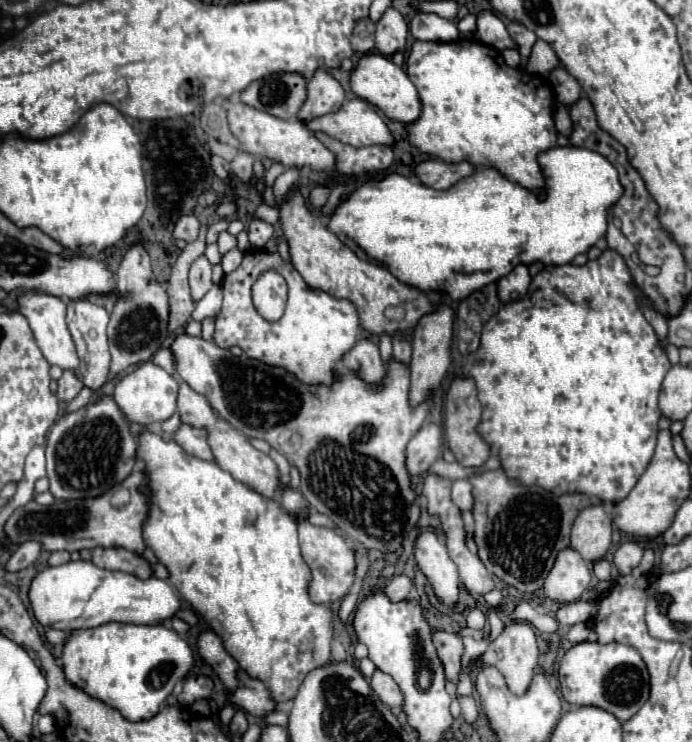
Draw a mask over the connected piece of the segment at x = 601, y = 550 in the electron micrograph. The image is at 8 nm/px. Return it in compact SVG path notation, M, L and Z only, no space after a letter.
M591 506L581 510L571 530L571 548L587 562L605 558L611 546L611 518L603 506Z

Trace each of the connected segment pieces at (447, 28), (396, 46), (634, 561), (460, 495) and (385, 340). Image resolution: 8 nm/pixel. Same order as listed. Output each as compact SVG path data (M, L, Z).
M425 12L413 16L409 30L417 40L425 42L451 42L459 38L459 30L453 20L445 20L437 14L425 14Z
M389 8L377 22L375 48L379 54L389 58L395 52L405 52L405 44L407 44L407 24L395 8Z
M625 542L617 548L613 564L621 576L627 576L627 572L631 572L633 568L637 568L641 564L641 560L643 560L643 550L639 548L639 544Z
M455 480L451 494L453 494L453 504L459 510L471 510L473 496L471 496L471 484L467 480Z
M383 334L379 338L379 350L381 350L381 360L385 362L385 366L389 366L389 362L391 362L391 338L387 334Z

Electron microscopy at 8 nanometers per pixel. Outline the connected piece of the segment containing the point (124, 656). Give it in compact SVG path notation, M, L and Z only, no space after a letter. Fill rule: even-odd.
M109 622L97 628L75 630L63 646L63 672L71 684L83 688L87 696L117 708L127 720L147 720L155 716L175 684L189 672L193 652L189 644L163 624L123 624Z

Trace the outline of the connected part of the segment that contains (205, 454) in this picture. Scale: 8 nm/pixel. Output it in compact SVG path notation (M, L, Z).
M183 424L183 428L179 428L179 432L175 432L173 440L191 456L197 456L201 460L213 460L213 454L209 450L209 444L205 440L205 430L193 428Z

